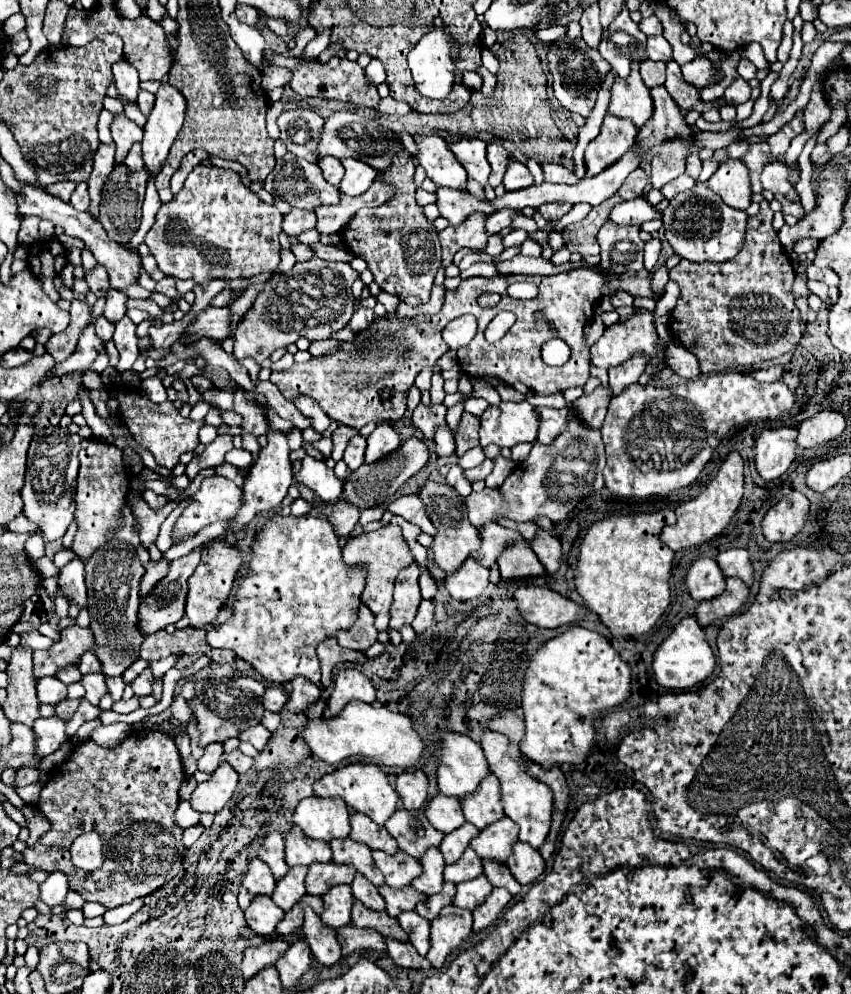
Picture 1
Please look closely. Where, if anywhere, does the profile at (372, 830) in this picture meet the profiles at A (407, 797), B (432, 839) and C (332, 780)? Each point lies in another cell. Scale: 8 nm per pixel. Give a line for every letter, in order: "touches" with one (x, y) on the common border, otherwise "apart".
A: apart
B: touches (392, 836)
C: touches (368, 816)

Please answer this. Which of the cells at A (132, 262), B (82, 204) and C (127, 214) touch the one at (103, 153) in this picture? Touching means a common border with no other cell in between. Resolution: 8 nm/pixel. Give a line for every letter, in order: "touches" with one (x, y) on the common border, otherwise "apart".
A: touches (93, 214)
B: touches (89, 195)
C: touches (102, 187)

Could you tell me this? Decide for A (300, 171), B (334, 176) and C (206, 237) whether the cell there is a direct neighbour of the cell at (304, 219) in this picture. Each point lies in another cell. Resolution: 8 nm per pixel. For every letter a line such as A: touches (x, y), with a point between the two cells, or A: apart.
A: touches (303, 209)
B: apart
C: touches (281, 223)

